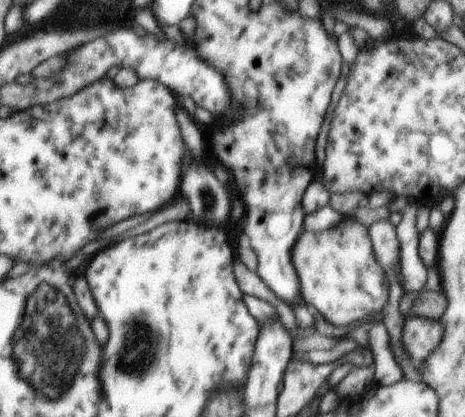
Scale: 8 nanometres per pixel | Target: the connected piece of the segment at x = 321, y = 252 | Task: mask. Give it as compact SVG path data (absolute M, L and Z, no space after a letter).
M353 213L347 222L322 233L310 233L304 229L302 241L298 241L298 247L294 248L293 262L298 277L301 279L301 297L306 303L311 303L313 309L316 309L333 325L346 326L364 316L368 320L368 314L372 311L379 316L383 305L387 302L388 280L381 263L374 255L369 228L360 223Z

